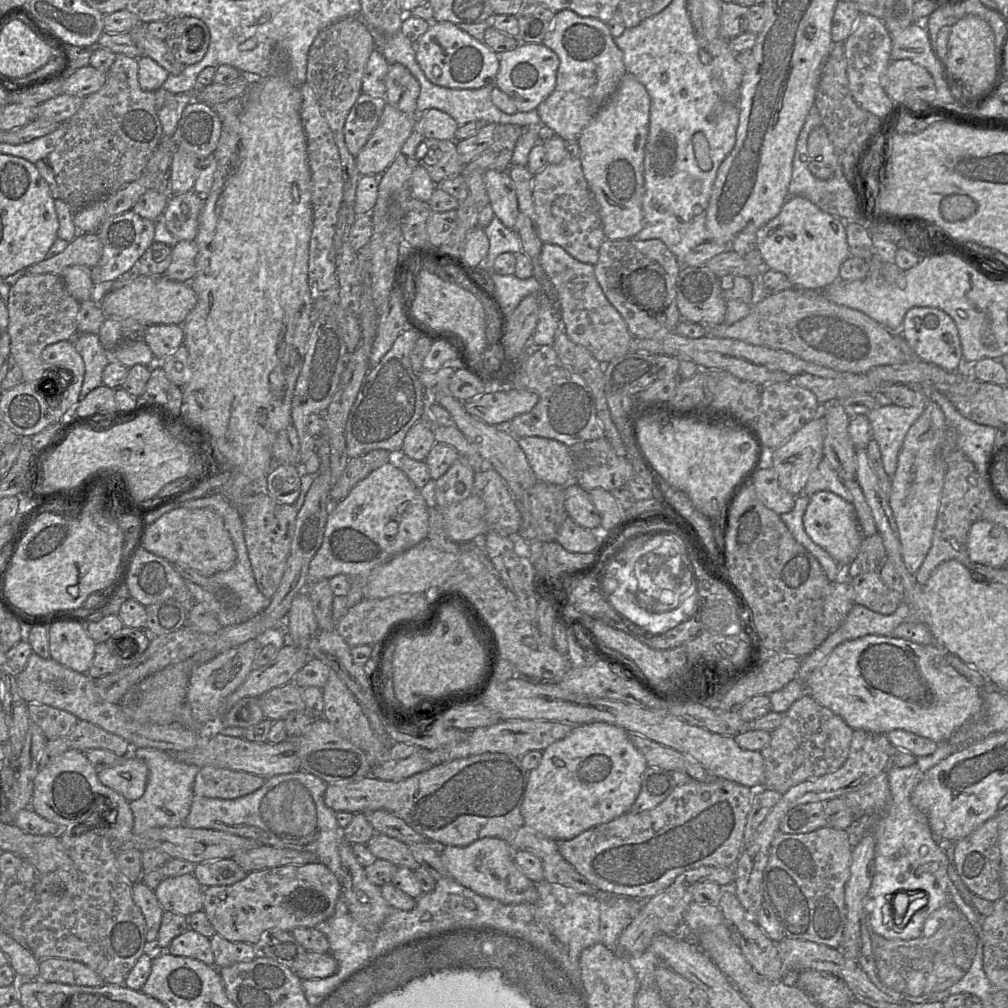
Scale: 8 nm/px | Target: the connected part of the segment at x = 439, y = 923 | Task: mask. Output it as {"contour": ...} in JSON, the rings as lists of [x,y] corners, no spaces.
{"contour":[[[441,878],[436,880],[433,891],[416,899],[412,910],[390,906],[388,916],[377,930],[360,927],[350,916],[341,895],[333,915],[316,927],[329,942],[329,953],[337,961],[337,971],[326,978],[301,979],[305,997],[309,1004],[316,1005],[345,977],[374,957],[408,941],[461,928],[492,928],[526,941],[559,964],[582,989],[580,955],[584,949],[601,943],[599,902],[594,897],[547,881],[537,883],[537,890],[539,898],[535,903],[508,905],[479,895],[453,878]]]}

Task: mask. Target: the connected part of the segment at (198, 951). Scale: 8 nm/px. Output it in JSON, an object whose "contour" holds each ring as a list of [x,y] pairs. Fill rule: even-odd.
{"contour":[[[188,929],[175,937],[168,946],[167,951],[174,956],[190,957],[209,966],[214,966],[210,939],[192,929]]]}

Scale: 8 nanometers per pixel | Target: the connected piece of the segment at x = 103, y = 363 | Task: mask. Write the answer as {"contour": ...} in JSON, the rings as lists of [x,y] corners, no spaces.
{"contour":[[[78,333],[73,338],[73,344],[82,356],[85,365],[85,376],[80,392],[80,400],[82,400],[92,390],[103,385],[102,373],[111,362],[111,357],[101,344],[97,334]]]}

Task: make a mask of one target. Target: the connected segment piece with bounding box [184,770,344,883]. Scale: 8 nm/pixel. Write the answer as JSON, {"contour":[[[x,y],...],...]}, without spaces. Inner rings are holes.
{"contour":[[[301,770],[272,776],[258,790],[236,799],[194,797],[184,825],[188,828],[211,829],[251,838],[260,845],[311,852],[317,856],[318,862],[327,866],[341,883],[343,868],[339,847],[344,841],[344,829],[337,823],[336,812],[325,804],[324,795],[328,785],[321,778]]]}

